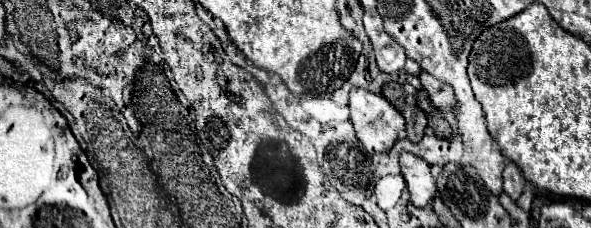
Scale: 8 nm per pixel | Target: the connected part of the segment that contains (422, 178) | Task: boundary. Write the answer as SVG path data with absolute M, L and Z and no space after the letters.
M402 151L400 169L402 169L402 177L406 181L406 187L410 191L410 201L416 207L424 207L426 203L430 203L436 193L436 183L430 173L430 165L424 159L420 159L418 155Z

